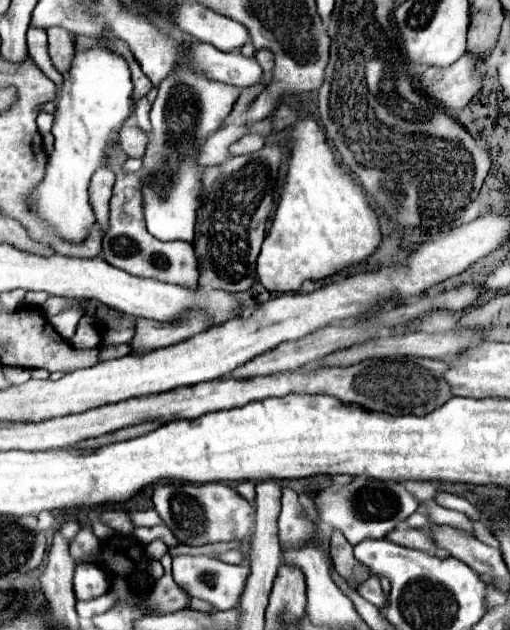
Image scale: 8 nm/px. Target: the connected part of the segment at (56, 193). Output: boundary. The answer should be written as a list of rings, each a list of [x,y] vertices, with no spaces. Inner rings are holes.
[[[102,30],[98,36],[98,46],[82,46],[76,44],[74,58],[70,62],[70,70],[62,74],[62,84],[56,88],[56,112],[54,112],[54,152],[48,158],[46,178],[36,190],[36,206],[38,214],[56,228],[58,236],[70,242],[82,242],[88,234],[88,228],[94,224],[94,212],[88,202],[88,182],[98,168],[108,166],[108,148],[118,144],[118,134],[124,120],[134,112],[134,84],[130,80],[130,70],[126,60],[116,52],[110,50],[110,42],[114,36],[110,30]]]

